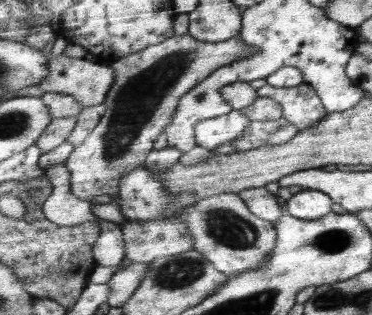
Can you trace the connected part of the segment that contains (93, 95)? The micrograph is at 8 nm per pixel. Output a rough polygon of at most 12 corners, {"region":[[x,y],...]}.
{"region":[[52,59],[47,93],[77,96],[84,108],[106,103],[117,81],[101,59]]}

